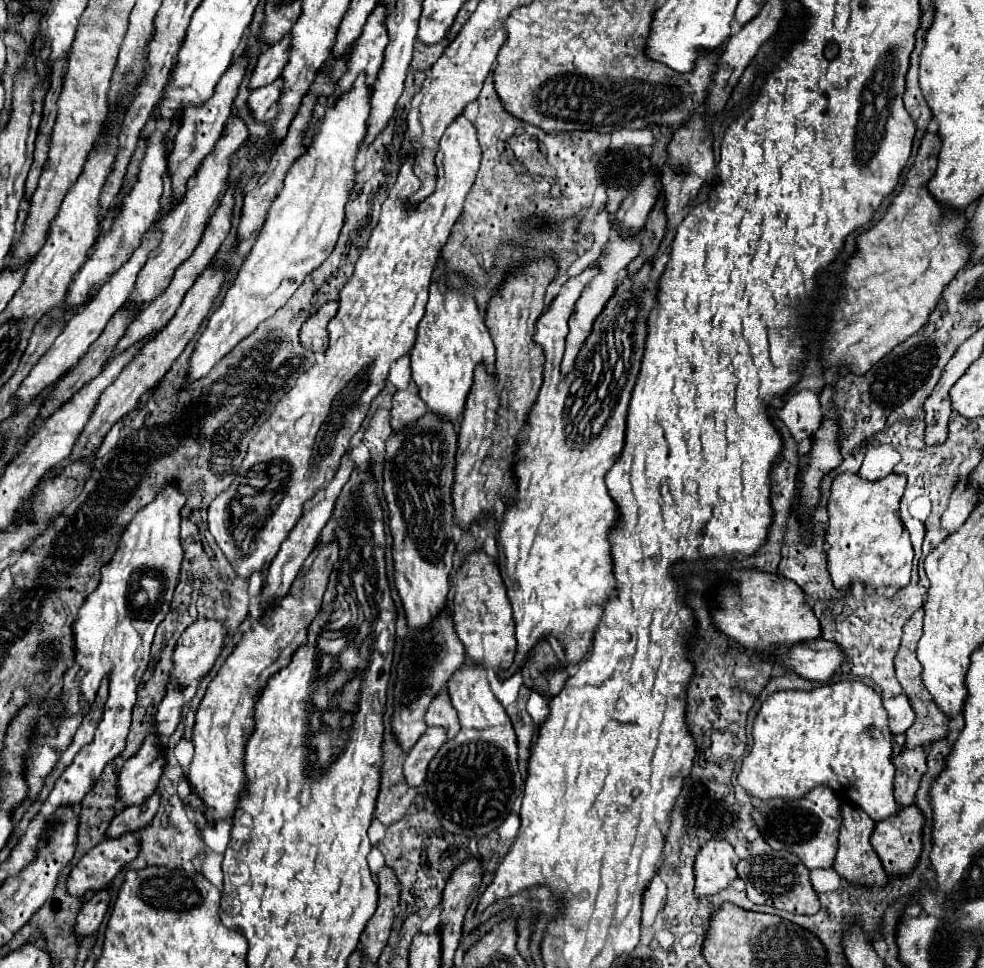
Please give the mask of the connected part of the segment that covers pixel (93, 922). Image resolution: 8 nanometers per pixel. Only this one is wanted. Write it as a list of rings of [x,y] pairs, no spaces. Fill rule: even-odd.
[[[103,889],[101,893],[95,893],[89,901],[83,903],[77,921],[75,921],[75,935],[77,937],[87,937],[93,935],[99,925],[103,923],[105,911],[107,911],[107,903],[109,903],[109,891]]]

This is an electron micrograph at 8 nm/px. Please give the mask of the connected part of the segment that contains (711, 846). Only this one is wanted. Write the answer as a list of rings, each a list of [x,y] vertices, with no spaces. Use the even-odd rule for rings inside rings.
[[[723,839],[701,845],[695,857],[695,895],[715,895],[725,889],[737,877],[737,861],[739,857],[731,843]]]

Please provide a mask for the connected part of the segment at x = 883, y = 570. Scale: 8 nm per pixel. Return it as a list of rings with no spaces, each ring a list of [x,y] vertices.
[[[839,473],[831,483],[827,501],[829,523],[825,529],[827,569],[837,589],[861,581],[873,589],[893,585],[897,589],[909,583],[913,547],[909,533],[899,517],[899,503],[905,491],[905,475],[887,475],[879,481],[865,481],[855,473]]]

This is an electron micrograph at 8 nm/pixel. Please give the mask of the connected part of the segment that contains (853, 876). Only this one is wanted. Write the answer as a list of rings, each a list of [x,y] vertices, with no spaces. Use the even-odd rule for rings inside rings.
[[[847,801],[841,803],[841,829],[839,829],[839,849],[837,849],[837,857],[833,863],[833,869],[847,881],[857,881],[859,885],[875,885],[881,887],[887,883],[887,873],[877,857],[877,853],[873,851],[869,837],[873,833],[875,821],[863,811],[857,809],[857,805],[849,805]]]

